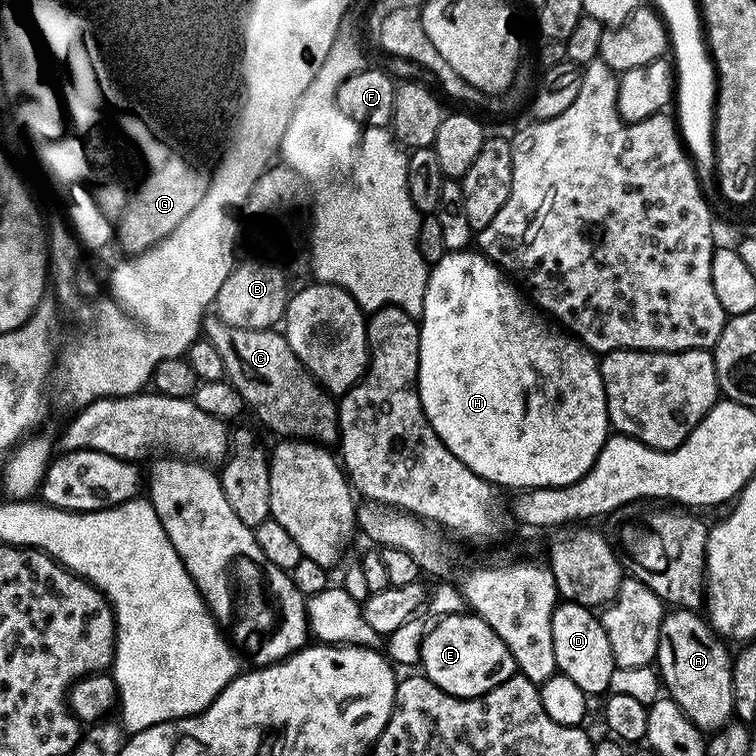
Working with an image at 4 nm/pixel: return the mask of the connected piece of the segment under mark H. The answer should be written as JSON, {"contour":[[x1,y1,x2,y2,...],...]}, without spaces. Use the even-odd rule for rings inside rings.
{"contour":[[447,251,439,262,431,265,428,273,428,289,424,295,424,311,422,319,419,321,420,397,422,398,422,406,426,410,426,418,430,422,430,426,434,426,438,438,442,438,444,445,467,468,474,470,474,474,478,474,489,484,499,486,501,489,503,489,502,487,512,488,511,490,564,488,567,484,578,482,588,473,590,466,594,466,602,446,608,441,610,435,606,394,604,393,604,383,600,377,600,365,597,357,591,348,585,348,579,340,565,334,559,327,553,326,549,317,505,275,498,265,493,264,484,255,483,251,472,251]]}

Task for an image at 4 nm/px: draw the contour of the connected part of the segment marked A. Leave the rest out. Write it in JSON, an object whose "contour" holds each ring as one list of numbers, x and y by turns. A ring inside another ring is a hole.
{"contour":[[672,610,660,627,660,641,656,651,655,667,667,695,676,701,685,714,701,730,719,730,733,719,732,710,732,656,724,650,725,641,710,627,703,615,692,610]]}

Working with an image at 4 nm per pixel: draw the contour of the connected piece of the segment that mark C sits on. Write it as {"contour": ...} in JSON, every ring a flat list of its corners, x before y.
{"contour":[[227,322,209,323,206,328,207,339,218,346,222,360,226,362,226,377,238,390,249,409,256,411,256,416,280,438,299,438,314,440,317,444,332,446,338,440,338,404,335,399,316,383,308,373,304,363,290,350,283,331,255,326,237,326]]}

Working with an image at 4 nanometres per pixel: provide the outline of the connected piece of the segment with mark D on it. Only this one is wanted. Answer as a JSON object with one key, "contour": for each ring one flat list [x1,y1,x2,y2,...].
{"contour":[[560,602,552,615,550,634,554,638,554,658,559,675,570,678,570,682,577,684,589,697,595,698,599,692,607,693,611,674,617,667,601,617,591,607]]}

